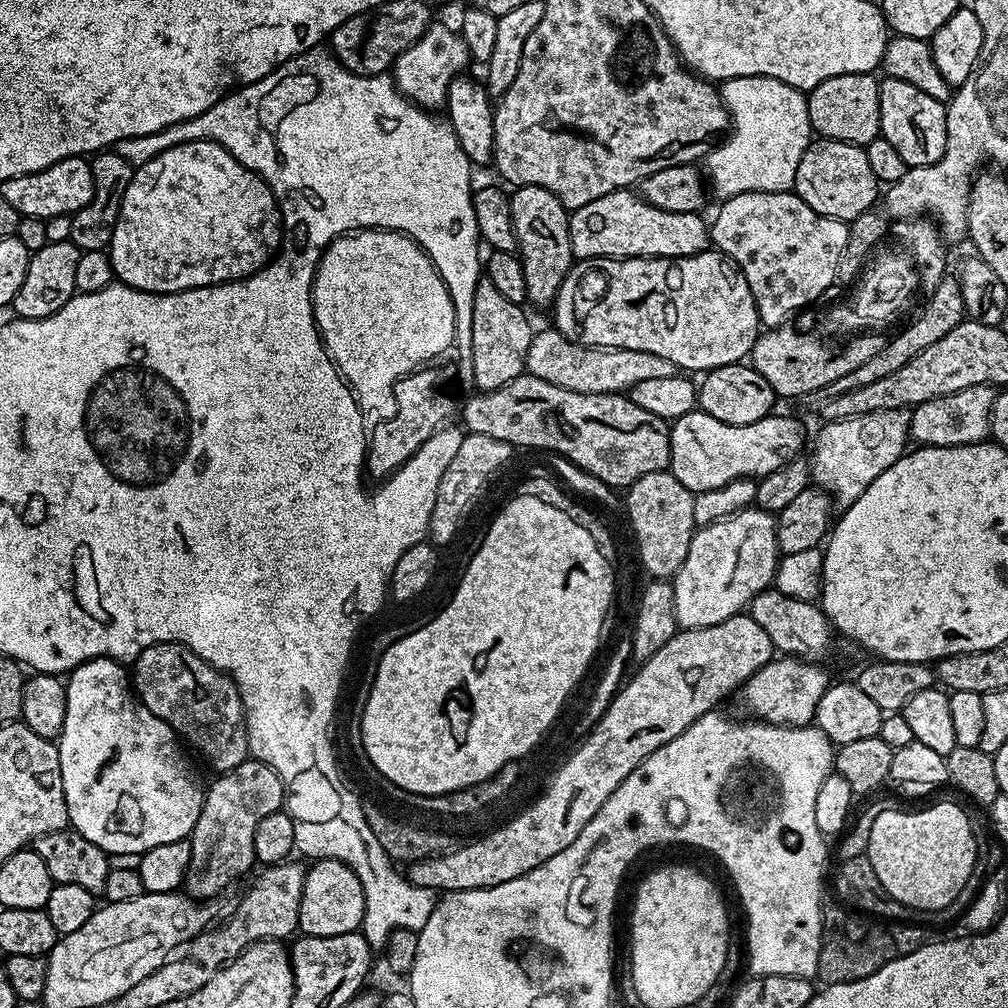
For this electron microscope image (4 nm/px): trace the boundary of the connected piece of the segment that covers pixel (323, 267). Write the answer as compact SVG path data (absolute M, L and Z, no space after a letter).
M383 228L357 230L328 243L312 283L312 313L320 341L344 377L365 422L390 419L396 409L396 399L392 397L396 383L425 367L447 348L449 351L456 338L454 302L432 260L412 237Z

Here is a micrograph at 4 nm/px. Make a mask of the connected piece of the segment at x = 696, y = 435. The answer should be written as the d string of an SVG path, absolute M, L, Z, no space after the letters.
M694 411L670 424L670 471L682 486L693 490L726 486L726 482L759 478L786 466L805 451L804 428L792 416L763 416L758 422L734 426Z

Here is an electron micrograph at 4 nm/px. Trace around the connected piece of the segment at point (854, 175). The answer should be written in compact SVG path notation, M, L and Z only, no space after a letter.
M820 138L809 143L802 154L802 162L798 162L794 191L802 198L802 202L806 202L806 206L823 216L845 222L858 219L875 205L872 204L875 200L877 203L876 188L876 175L874 170L870 170L870 162L866 162L866 154L861 145Z

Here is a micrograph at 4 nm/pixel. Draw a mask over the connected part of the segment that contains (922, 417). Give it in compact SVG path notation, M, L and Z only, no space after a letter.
M979 384L978 386L966 386L966 390L958 390L954 394L946 394L938 398L930 398L930 402L922 402L911 409L912 421L908 427L911 439L917 445L926 448L953 448L954 446L966 446L967 444L983 444L989 439L992 427L990 418L994 410L997 389L991 384Z

